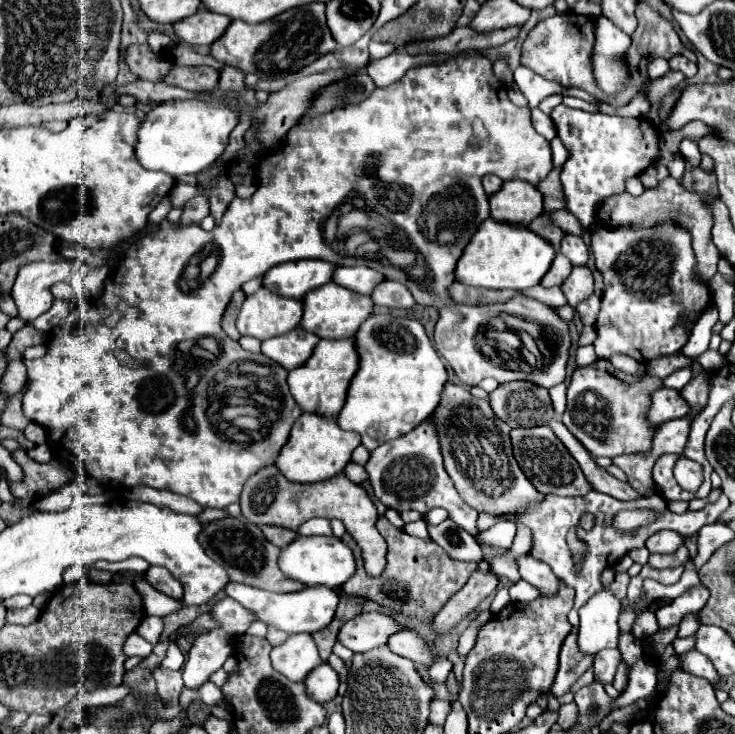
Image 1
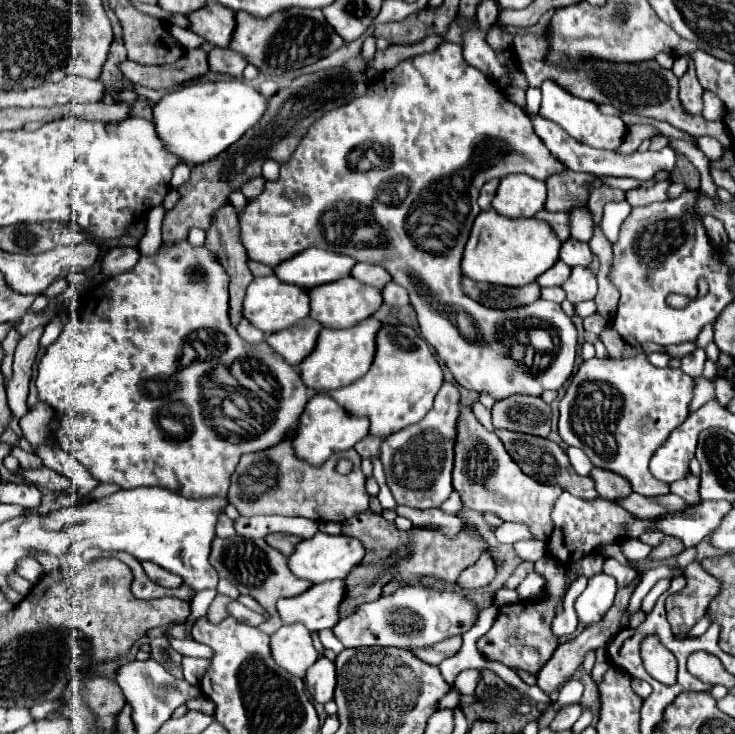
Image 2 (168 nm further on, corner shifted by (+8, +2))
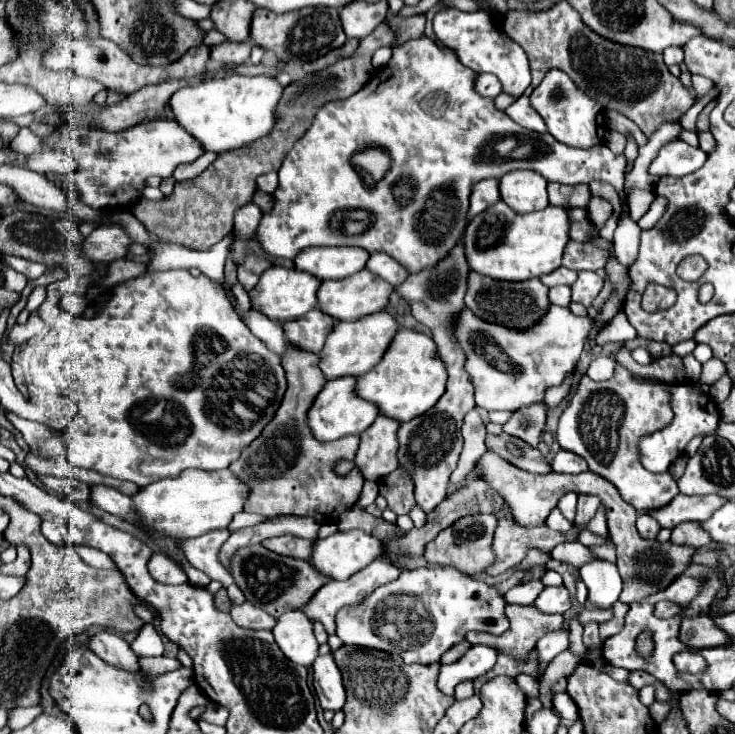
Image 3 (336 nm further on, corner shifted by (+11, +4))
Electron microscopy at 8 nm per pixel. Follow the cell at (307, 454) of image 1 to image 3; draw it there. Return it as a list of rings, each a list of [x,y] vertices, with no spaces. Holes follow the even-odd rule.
[[[339,377],[337,381],[327,381],[323,391],[317,395],[313,407],[309,409],[309,427],[319,441],[335,441],[345,435],[361,435],[379,415],[379,407],[361,399],[355,393],[357,377]]]

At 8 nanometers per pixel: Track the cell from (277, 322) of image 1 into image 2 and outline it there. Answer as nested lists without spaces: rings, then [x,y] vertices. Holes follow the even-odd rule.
[[[276,275],[270,277],[258,277],[250,283],[246,297],[244,297],[244,307],[242,307],[242,315],[260,331],[264,331],[266,335],[282,331],[286,327],[296,325],[300,319],[308,317],[310,305],[308,305],[308,293],[300,287],[290,287],[286,283],[282,283]]]

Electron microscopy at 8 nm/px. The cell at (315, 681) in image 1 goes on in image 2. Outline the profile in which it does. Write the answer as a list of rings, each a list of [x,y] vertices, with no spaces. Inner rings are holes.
[[[320,657],[308,671],[306,671],[306,689],[318,703],[326,703],[334,697],[336,687],[336,667],[330,659]]]

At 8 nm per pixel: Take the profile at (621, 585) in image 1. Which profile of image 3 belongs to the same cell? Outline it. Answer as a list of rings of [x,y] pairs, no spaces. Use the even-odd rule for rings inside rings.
[[[563,543],[563,545],[557,545],[557,547],[553,549],[551,557],[579,567],[581,563],[591,561],[595,555],[593,555],[585,545],[581,545],[581,543]]]

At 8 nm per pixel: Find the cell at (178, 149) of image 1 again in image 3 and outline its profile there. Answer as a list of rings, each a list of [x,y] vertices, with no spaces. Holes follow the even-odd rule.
[[[232,71],[231,75],[225,77],[217,77],[214,73],[206,72],[199,85],[187,85],[179,89],[169,101],[175,119],[195,139],[199,139],[207,151],[223,153],[229,149],[237,149],[241,145],[247,145],[249,141],[265,137],[267,133],[271,133],[275,125],[275,109],[283,93],[279,81],[275,77],[265,75],[247,77],[252,75],[232,74],[236,72]]]

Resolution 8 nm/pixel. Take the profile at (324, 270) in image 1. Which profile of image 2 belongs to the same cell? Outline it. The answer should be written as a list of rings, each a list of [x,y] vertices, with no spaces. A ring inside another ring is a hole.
[[[306,249],[292,259],[274,267],[274,273],[280,281],[304,289],[312,289],[324,283],[338,281],[350,275],[354,259],[338,255],[324,249]]]

